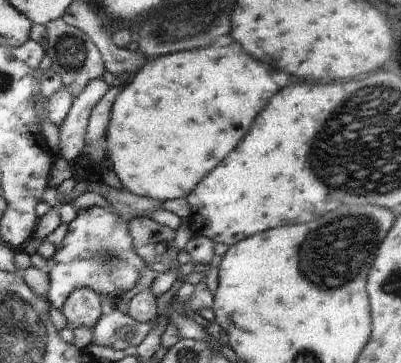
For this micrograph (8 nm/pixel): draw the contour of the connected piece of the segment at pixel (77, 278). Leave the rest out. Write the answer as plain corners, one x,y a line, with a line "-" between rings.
106,206
80,209
76,218
68,224
62,242
47,261
46,268
51,278
49,301
60,312
72,292
91,288
106,293
106,298
117,302
122,294
134,288
140,278
140,270
144,267
148,268
148,264
134,246
129,219
125,220
122,215
110,212

